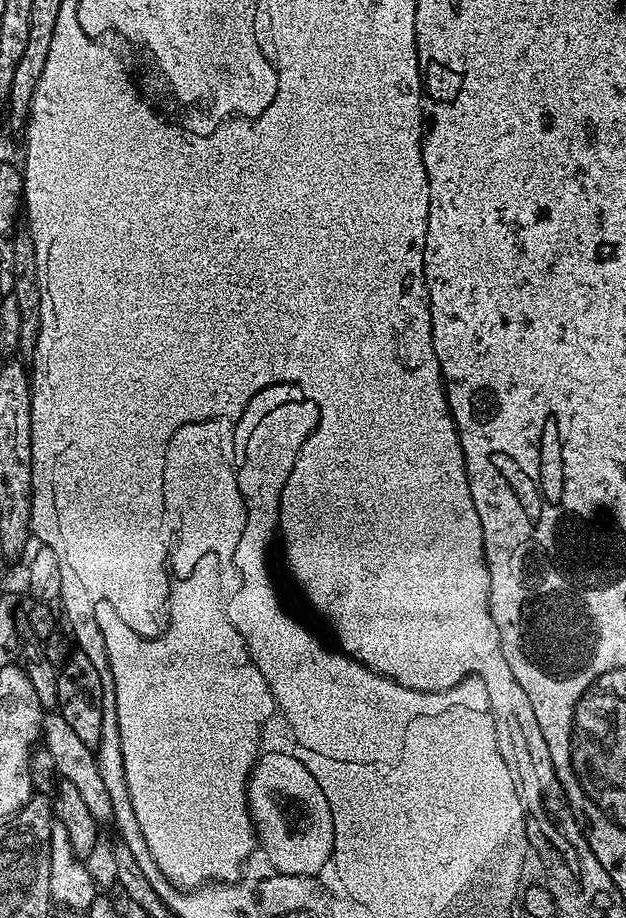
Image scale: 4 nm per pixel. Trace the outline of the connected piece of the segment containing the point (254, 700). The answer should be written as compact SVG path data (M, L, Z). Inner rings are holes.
M180 576L180 580L176 580L176 588L172 588L172 592L176 592L176 596L172 596L172 632L168 632L168 640L160 640L160 644L140 644L140 640L132 640L132 636L128 636L128 628L124 628L124 624L120 624L116 616L112 616L112 608L108 608L108 604L100 604L100 608L96 608L96 616L100 616L100 625L104 627L108 652L112 655L112 672L116 672L116 693L120 695L120 732L124 732L124 764L128 764L128 788L132 788L132 804L136 804L140 828L144 828L144 836L148 836L148 844L152 844L152 852L156 852L156 860L160 860L160 868L164 868L164 872L168 872L168 876L172 876L174 880L180 880L180 884L196 884L196 881L205 880L210 876L217 877L220 881L225 877L239 876L237 865L252 844L248 816L244 815L243 798L248 794L245 779L248 765L252 765L256 728L268 712L275 712L278 707L271 689L265 685L265 677L257 675L256 669L249 665L252 657L245 646L246 641L238 638L238 634L234 634L233 629L224 621L220 612L218 582L206 584L204 594L204 582L186 580L186 576ZM184 650L186 664L182 664L184 676L180 676L180 656L184 656Z

